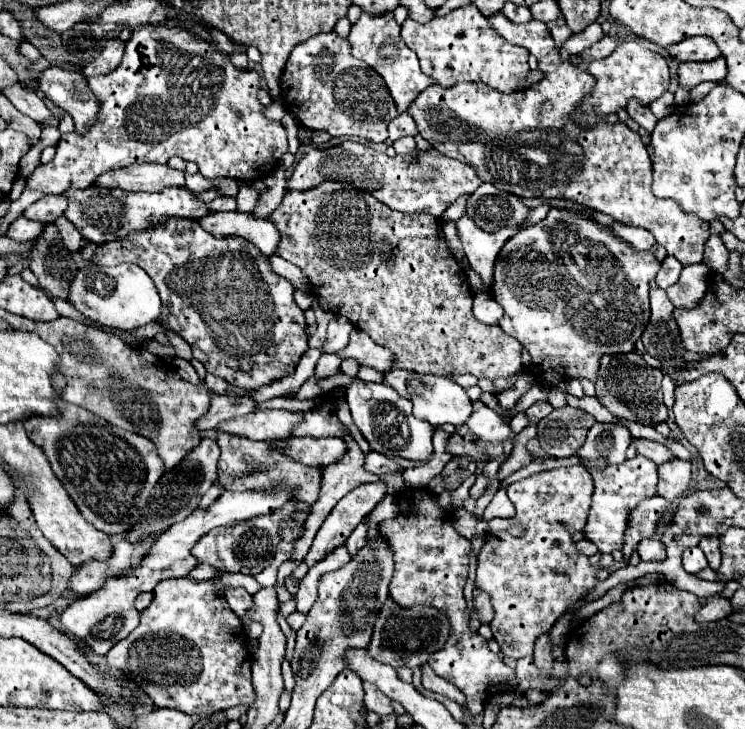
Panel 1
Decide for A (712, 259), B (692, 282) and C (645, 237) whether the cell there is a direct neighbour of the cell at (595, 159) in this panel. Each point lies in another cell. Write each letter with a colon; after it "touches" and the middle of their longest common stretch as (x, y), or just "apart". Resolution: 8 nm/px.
A: touches (703, 247)
B: touches (693, 264)
C: touches (639, 227)

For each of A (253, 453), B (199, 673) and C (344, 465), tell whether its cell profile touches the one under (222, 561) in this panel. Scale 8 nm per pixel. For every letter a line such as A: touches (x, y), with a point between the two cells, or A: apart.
A: touches (303, 501)
B: touches (236, 572)
C: touches (308, 515)

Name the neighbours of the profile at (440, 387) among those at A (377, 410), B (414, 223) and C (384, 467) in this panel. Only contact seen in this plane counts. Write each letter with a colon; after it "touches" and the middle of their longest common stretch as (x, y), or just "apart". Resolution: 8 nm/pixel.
A: touches (411, 404)
B: touches (422, 372)
C: apart

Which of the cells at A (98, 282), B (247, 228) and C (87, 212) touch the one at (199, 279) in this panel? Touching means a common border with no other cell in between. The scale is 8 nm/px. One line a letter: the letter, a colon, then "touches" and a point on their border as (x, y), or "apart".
A: touches (144, 272)
B: touches (232, 235)
C: touches (149, 229)

